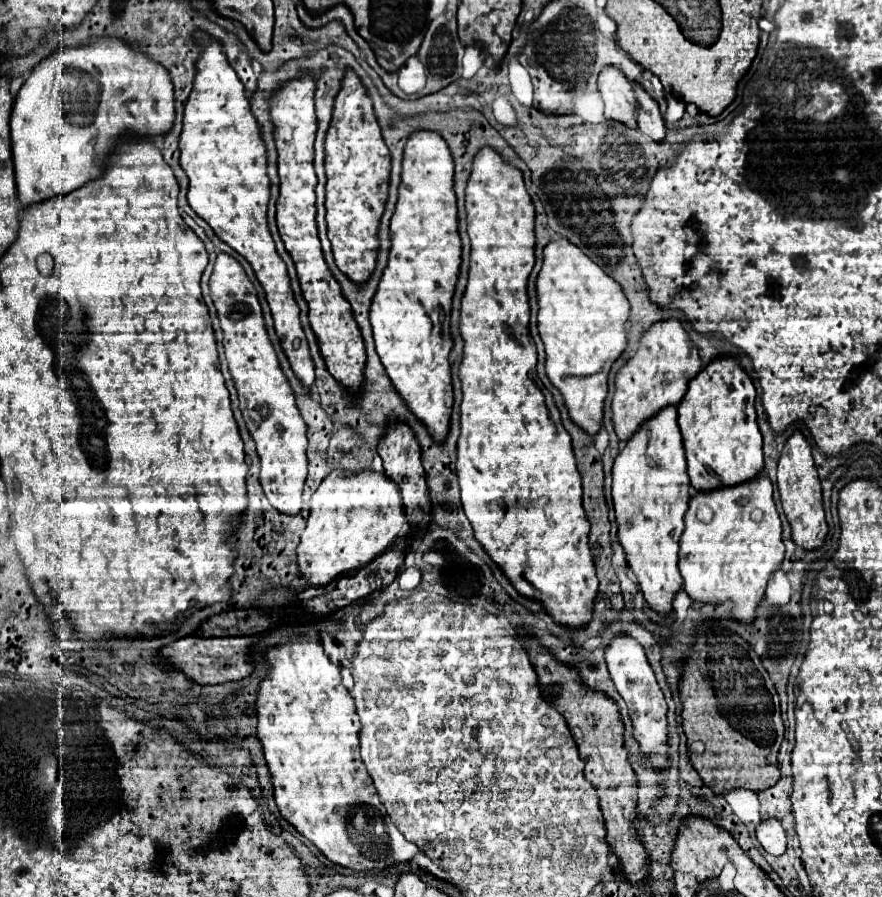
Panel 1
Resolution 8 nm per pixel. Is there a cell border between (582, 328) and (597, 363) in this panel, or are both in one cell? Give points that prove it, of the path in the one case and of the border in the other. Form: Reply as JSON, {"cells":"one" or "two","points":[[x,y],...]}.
{"cells":"one","points":[[579,340],[591,366]]}

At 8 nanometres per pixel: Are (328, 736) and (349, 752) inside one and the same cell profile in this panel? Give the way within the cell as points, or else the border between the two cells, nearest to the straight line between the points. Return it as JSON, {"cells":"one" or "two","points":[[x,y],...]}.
{"cells":"one","points":[[337,749]]}

